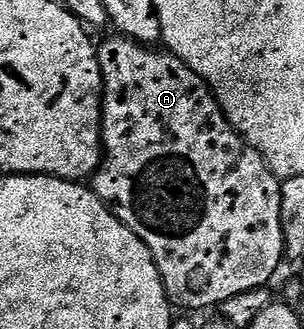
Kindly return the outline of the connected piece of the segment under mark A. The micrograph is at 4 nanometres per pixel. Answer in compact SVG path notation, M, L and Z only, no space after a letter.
M115 38L106 40L104 44L101 42L98 47L100 72L104 78L104 112L100 122L100 141L104 148L104 157L100 168L90 180L92 191L118 217L118 221L122 221L152 250L160 276L164 279L168 301L177 308L185 307L188 311L200 311L203 307L216 309L220 304L230 301L230 297L238 297L238 293L268 287L284 259L286 250L282 233L281 180L268 168L263 157L253 147L249 147L244 138L232 128L204 79L191 71L177 55L152 45L136 43L133 39Z

